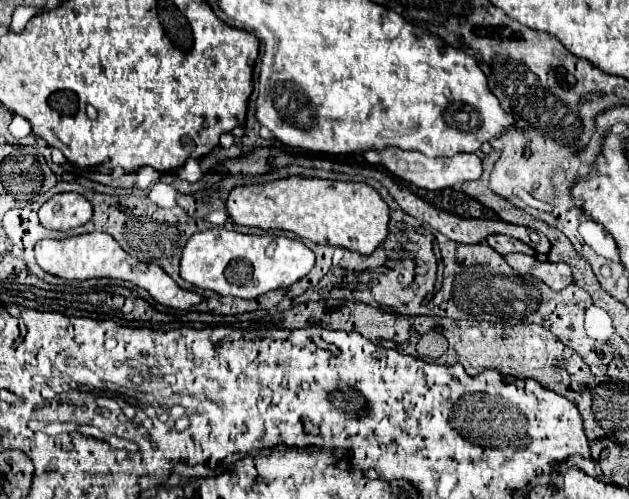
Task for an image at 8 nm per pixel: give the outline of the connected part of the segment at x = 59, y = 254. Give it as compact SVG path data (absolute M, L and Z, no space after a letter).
M89 232L71 236L65 240L41 240L35 246L35 258L37 264L53 276L59 276L63 280L89 280L89 278L117 278L125 282L133 282L137 288L147 290L159 304L169 306L173 310L187 310L191 306L197 306L203 298L197 292L183 290L175 284L173 278L169 278L159 266L155 264L143 264L135 258L131 258L123 248L105 232Z

